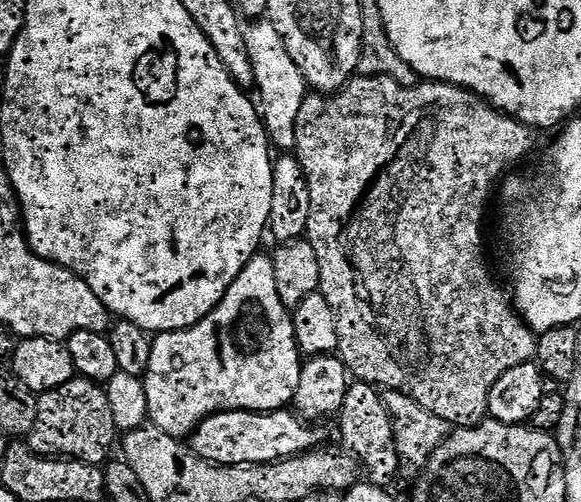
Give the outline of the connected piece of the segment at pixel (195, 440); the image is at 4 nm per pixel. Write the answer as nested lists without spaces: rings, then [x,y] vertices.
[[[293,410],[280,411],[222,411],[219,415],[212,415],[189,436],[188,446],[191,451],[204,461],[214,463],[218,467],[248,467],[263,463],[279,463],[282,459],[293,459],[295,455],[304,455],[319,446],[318,435],[313,426],[307,425]]]

